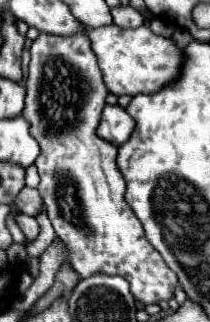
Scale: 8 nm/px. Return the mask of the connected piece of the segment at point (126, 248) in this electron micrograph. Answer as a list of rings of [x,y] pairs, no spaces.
[[[39,34],[39,38],[31,46],[25,90],[27,98],[23,118],[31,126],[31,136],[41,146],[41,154],[35,160],[41,176],[39,194],[43,198],[43,204],[47,206],[47,214],[55,228],[55,234],[65,242],[69,250],[71,266],[81,274],[81,278],[87,278],[95,272],[123,276],[131,284],[131,294],[135,296],[135,300],[145,306],[157,304],[161,300],[169,302],[175,296],[173,292],[177,286],[175,272],[167,268],[161,254],[147,242],[139,218],[131,214],[131,208],[125,202],[125,182],[117,166],[117,148],[97,136],[99,118],[107,104],[105,98],[109,92],[103,82],[97,56],[91,50],[89,38],[83,34],[77,34],[75,38]]]

